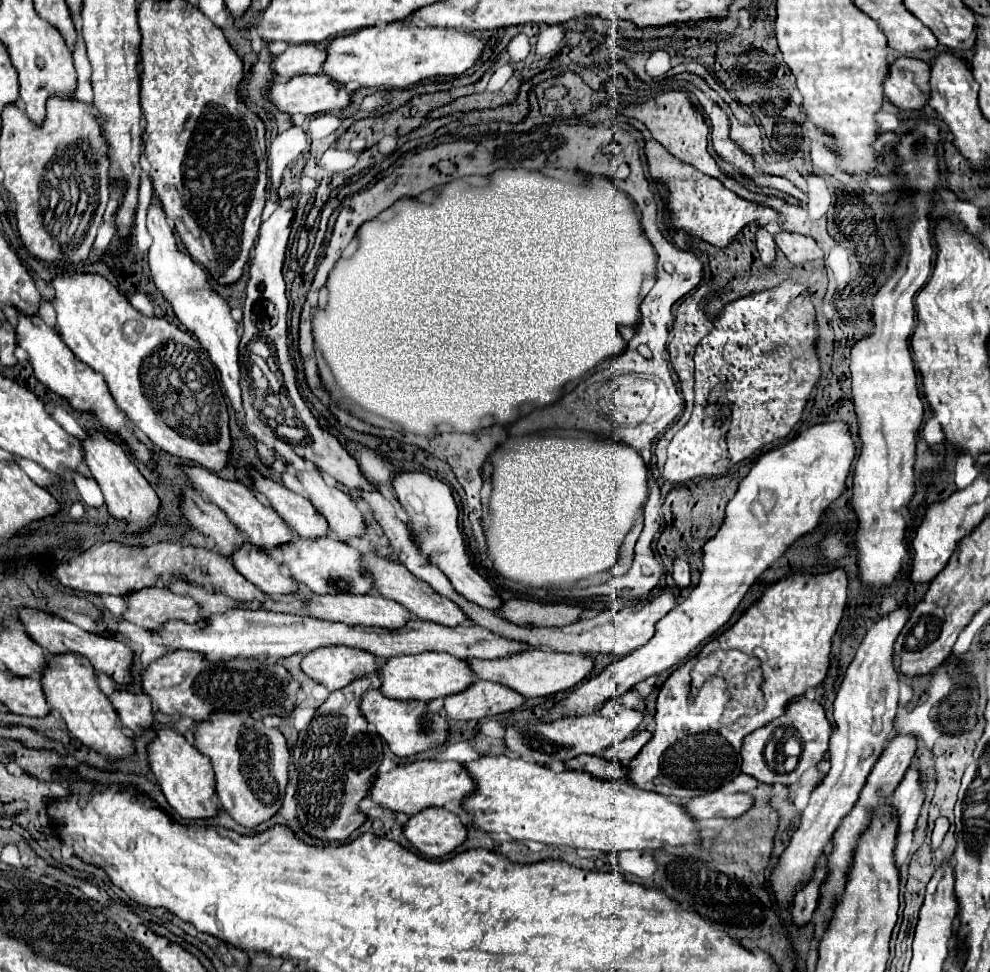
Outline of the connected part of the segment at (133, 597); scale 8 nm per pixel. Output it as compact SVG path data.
M141 588L125 594L123 598L127 602L127 612L123 614L123 618L147 630L153 630L167 620L201 620L199 604L193 598L177 596L167 588Z

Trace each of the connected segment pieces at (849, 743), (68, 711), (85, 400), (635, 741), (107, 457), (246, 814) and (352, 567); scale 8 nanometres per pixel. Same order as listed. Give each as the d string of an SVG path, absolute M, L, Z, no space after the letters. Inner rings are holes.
M899 608L875 622L847 668L845 680L835 698L833 718L837 724L837 732L831 736L829 742L831 770L811 792L809 804L801 814L801 824L791 836L789 846L783 850L771 872L771 888L775 892L779 908L783 910L793 906L795 894L811 880L825 846L829 844L839 822L855 806L859 792L865 786L867 774L871 772L871 766L883 750L883 740L893 728L893 718L899 702L899 682L893 666L893 646L901 628L907 622L907 616L909 608Z
M63 652L63 654L51 654L47 660L47 668L41 674L41 688L47 696L47 704L51 710L57 710L69 732L79 738L83 744L91 746L93 750L109 756L109 758L123 758L135 752L131 738L125 734L125 730L117 724L119 718L107 700L107 696L99 690L95 682L95 670L87 658L75 654L75 652Z
M15 310L15 314L17 314L17 320L19 320L17 328L15 328L17 336L19 336L19 346L29 354L29 362L31 362L31 366L35 370L37 380L43 382L55 394L69 398L73 408L77 408L77 410L91 410L97 416L97 424L101 428L105 428L107 432L119 436L125 444L129 444L129 448L131 448L131 452L133 452L133 456L137 460L153 466L151 464L151 452L149 452L149 448L133 436L133 432L131 432L131 428L129 428L129 424L125 420L125 414L121 414L117 410L115 400L109 394L103 376L97 374L97 372L93 372L79 358L75 358L75 354L71 354L71 348L59 338L59 334L55 334L55 330L51 326L47 326L39 316L19 314L17 310Z
M641 730L641 732L633 734L631 738L625 738L623 742L611 746L609 752L607 752L607 758L611 762L615 762L615 764L629 764L649 740L651 740L651 732L649 730Z
M87 430L87 436L89 438L81 440L85 464L89 466L93 478L97 480L97 484L105 496L105 504L107 504L109 512L117 520L127 522L129 534L149 528L155 522L155 514L159 510L159 498L157 498L155 490L151 488L151 484L141 476L141 472L137 470L133 460L127 456L127 452L123 450L119 440L111 438L107 432L99 432L99 430Z
M215 710L207 720L195 720L193 736L195 746L211 758L215 792L235 822L255 828L281 808L289 774L289 748L279 728L267 728L261 718L257 720L249 712Z
M295 534L291 542L285 542L283 546L279 546L279 552L291 576L297 582L305 584L309 590L313 590L315 594L339 594L339 592L367 594L369 590L373 590L371 578L365 576L365 570L359 562L361 558L359 550L341 540L333 540L329 536L309 540L309 538L301 538Z

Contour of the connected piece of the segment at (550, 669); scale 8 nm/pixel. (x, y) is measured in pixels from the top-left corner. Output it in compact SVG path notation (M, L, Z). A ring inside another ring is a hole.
M529 648L523 652L517 652L517 654L511 654L505 658L493 658L493 660L467 658L467 662L477 678L509 686L511 690L519 692L523 698L541 698L541 696L551 696L551 694L569 690L575 684L579 684L581 680L585 680L585 676L593 668L591 658L587 658L587 656L537 650L537 648Z

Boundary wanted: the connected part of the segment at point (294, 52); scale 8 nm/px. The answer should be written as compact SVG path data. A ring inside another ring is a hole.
M297 44L297 46L289 46L283 54L273 56L271 70L285 80L299 74L319 74L323 66L323 58L327 58L325 48L317 44Z

